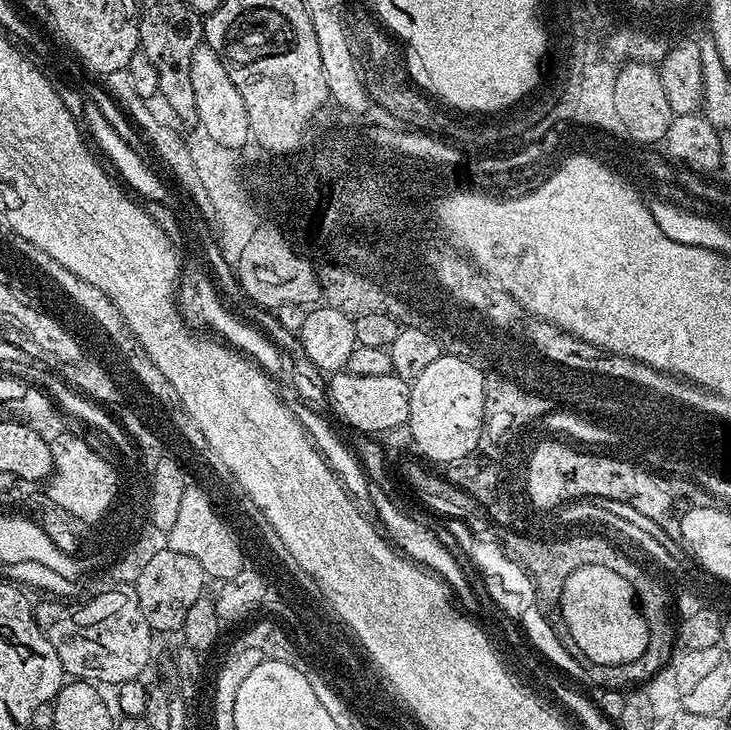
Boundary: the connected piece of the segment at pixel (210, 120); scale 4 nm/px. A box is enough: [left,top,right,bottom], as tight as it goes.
[190,42,252,150]

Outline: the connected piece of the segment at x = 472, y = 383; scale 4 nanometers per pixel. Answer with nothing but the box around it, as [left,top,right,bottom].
[406,358,489,466]

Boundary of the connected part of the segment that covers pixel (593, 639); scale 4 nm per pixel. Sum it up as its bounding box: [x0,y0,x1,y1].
[559,564,648,664]

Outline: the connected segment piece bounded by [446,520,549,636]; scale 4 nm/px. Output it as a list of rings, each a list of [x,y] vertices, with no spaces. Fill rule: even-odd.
[[[448,520],[448,532],[459,548],[468,556],[469,560],[478,568],[484,578],[484,586],[487,594],[495,604],[510,618],[520,620],[521,629],[528,636],[532,632],[538,632],[549,619],[542,615],[543,611],[537,607],[538,597],[536,588],[532,584],[524,568],[503,549],[501,543],[496,543],[486,538],[480,538],[476,530],[465,523],[464,520]]]

